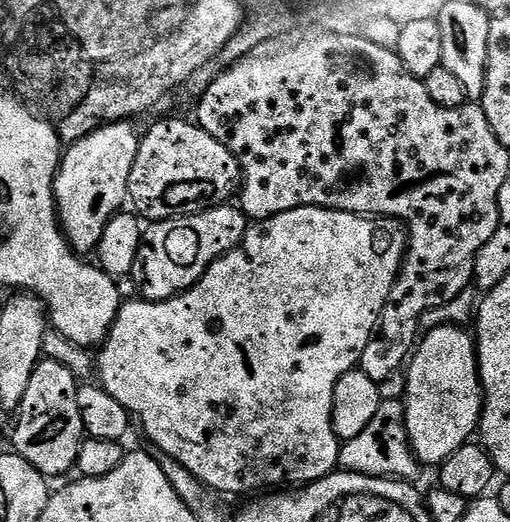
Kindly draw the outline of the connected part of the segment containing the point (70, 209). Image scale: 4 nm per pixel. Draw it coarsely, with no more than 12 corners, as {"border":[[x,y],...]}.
{"border":[[115,121],[71,142],[54,181],[68,244],[95,250],[142,140]]}

